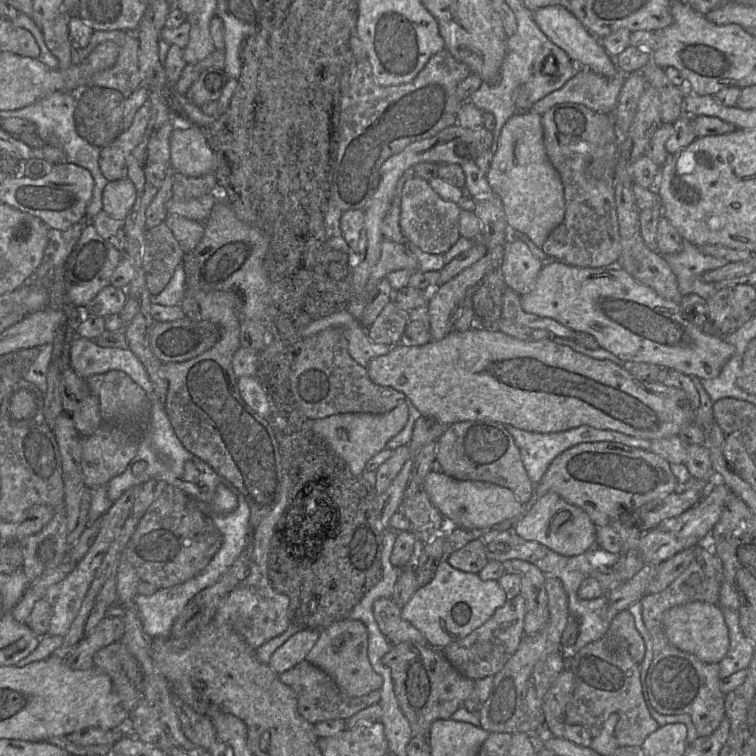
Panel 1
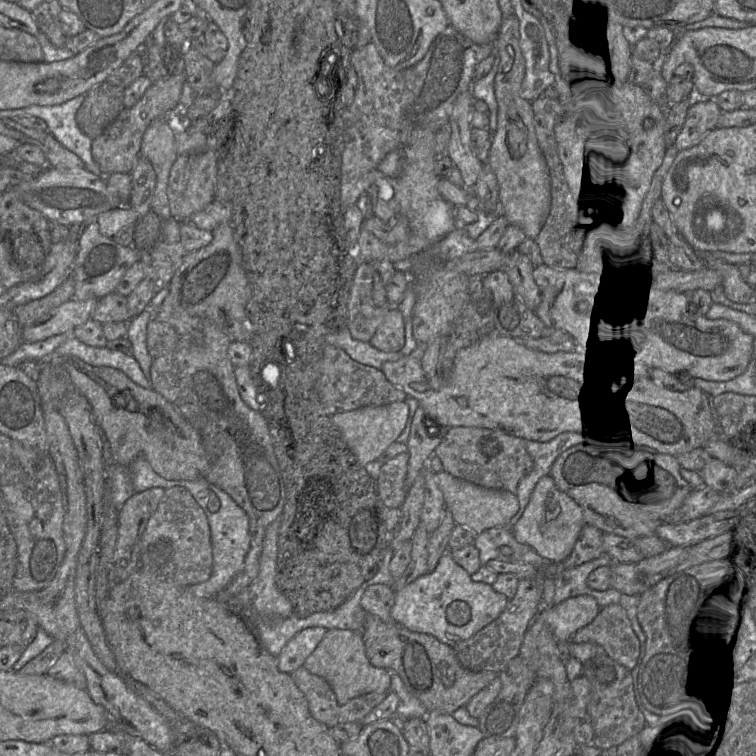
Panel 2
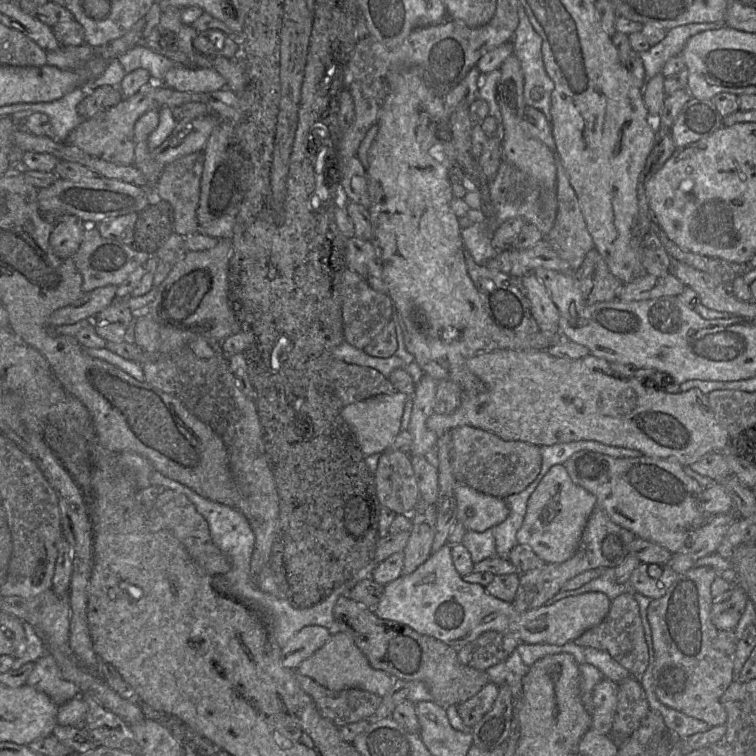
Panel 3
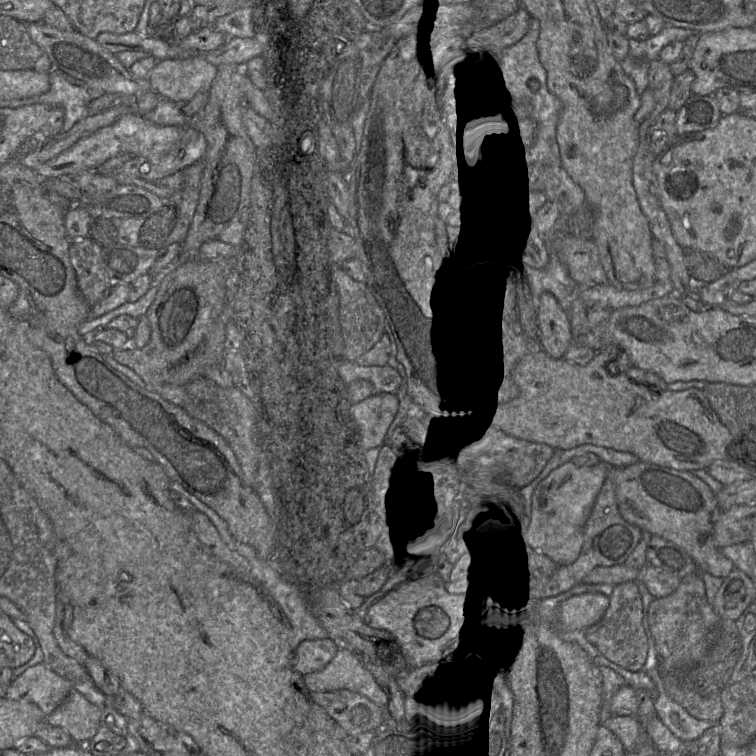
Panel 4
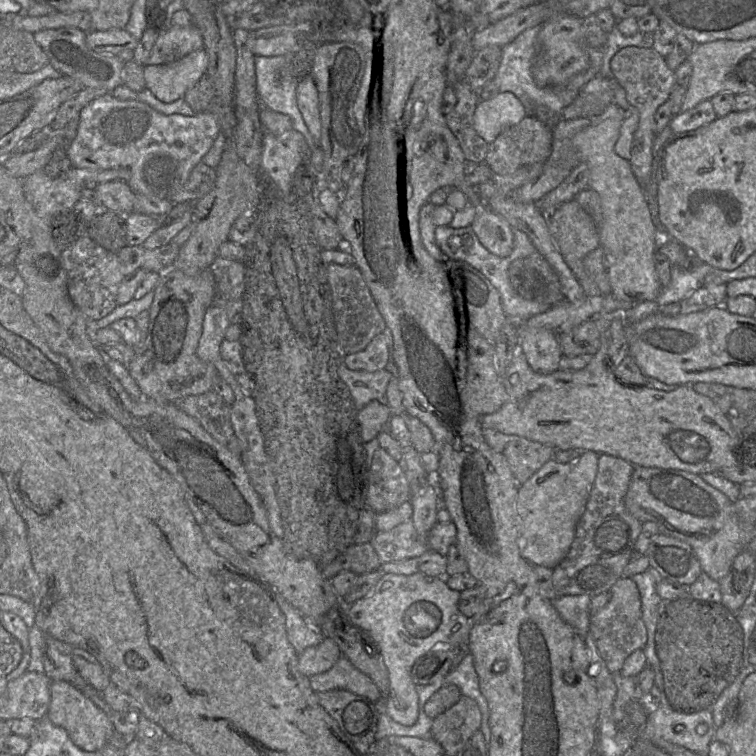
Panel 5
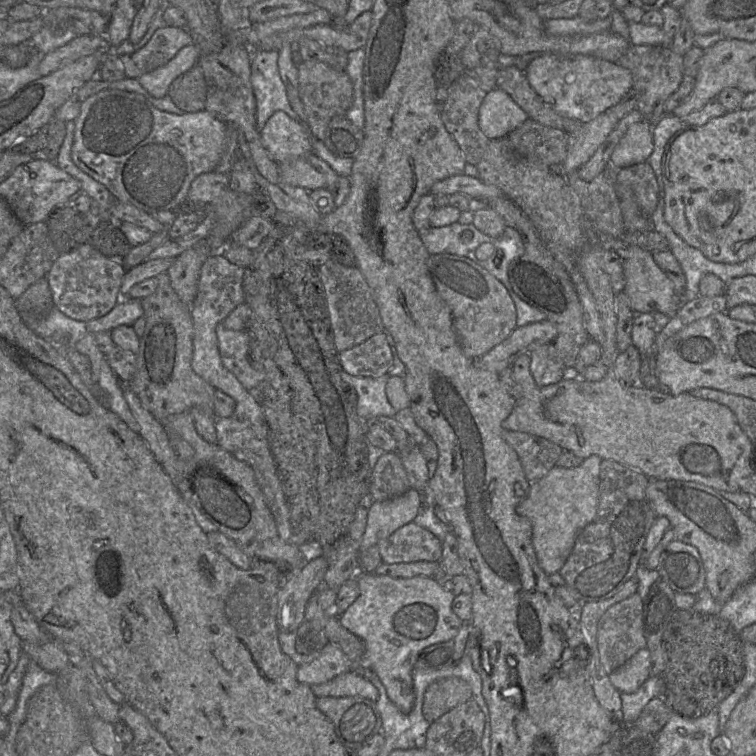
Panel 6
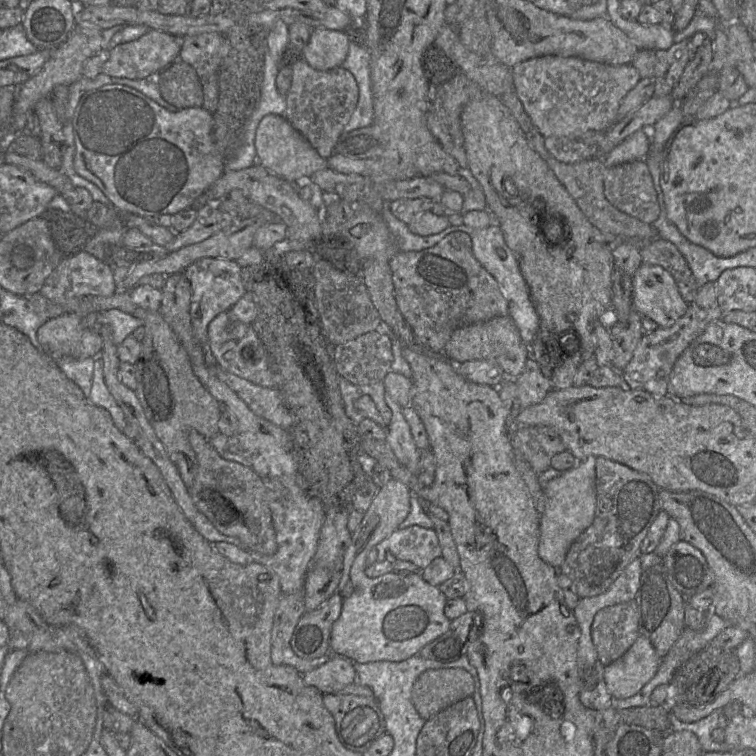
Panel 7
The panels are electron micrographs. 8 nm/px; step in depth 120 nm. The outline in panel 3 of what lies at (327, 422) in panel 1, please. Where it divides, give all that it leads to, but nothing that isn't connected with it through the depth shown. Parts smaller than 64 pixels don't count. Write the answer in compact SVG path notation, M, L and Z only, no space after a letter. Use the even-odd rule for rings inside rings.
M396 391L392 394L380 394L343 407L342 418L352 427L365 456L390 450L391 444L401 432L405 404L410 397L413 396Z

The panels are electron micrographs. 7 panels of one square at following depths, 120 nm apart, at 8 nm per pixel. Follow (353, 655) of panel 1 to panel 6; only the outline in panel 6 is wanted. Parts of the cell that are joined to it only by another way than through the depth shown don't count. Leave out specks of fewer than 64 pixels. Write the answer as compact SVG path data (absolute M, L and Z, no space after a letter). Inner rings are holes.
M351 669L331 680L310 685L316 697L320 696L353 696L362 697L376 702L379 692L373 683L361 673Z

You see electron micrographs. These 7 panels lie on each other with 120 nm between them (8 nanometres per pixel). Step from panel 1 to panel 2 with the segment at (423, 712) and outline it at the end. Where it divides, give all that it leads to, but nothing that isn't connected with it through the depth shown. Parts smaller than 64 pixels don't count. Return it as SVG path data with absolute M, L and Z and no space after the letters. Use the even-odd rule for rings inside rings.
M369 613L366 614L361 635L369 662L377 668L392 669L401 678L407 691L415 696L428 712L452 714L498 677L497 673L491 671L474 672L465 669L458 661L453 647L440 642L432 635L413 632L396 623L383 622Z

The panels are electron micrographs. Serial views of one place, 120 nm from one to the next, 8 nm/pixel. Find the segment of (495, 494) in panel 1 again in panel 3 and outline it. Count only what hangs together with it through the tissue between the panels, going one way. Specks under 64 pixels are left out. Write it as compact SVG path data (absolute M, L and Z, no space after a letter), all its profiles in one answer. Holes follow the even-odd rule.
M563 464L554 465L528 500L523 524L517 532L517 542L530 548L545 563L562 563L576 552L596 506L596 497L575 484ZM457 482L455 486L457 501L457 522L461 522L467 531L484 532L502 523L509 515L505 499L479 492L465 484Z

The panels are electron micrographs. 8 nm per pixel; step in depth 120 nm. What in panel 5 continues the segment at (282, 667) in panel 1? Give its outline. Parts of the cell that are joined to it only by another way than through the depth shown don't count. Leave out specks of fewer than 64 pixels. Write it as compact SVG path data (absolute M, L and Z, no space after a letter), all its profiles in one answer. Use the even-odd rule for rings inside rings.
M324 637L318 645L307 647L298 654L297 668L300 673L310 677L330 669L341 656L337 644Z

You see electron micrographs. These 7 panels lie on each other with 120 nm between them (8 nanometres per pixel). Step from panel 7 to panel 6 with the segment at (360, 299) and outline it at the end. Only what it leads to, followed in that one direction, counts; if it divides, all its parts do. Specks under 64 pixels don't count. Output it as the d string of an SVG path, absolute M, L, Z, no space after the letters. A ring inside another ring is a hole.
M329 260L319 266L319 274L327 301L334 345L338 353L364 342L377 333L384 332L372 291L357 267L348 267Z

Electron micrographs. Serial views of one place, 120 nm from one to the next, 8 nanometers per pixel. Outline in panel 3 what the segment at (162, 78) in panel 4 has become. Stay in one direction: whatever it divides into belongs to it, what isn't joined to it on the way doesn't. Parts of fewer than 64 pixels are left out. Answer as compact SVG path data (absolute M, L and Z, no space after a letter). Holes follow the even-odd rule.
M176 65L168 70L162 84L182 92L212 92L227 87L226 80L215 68L183 65Z

